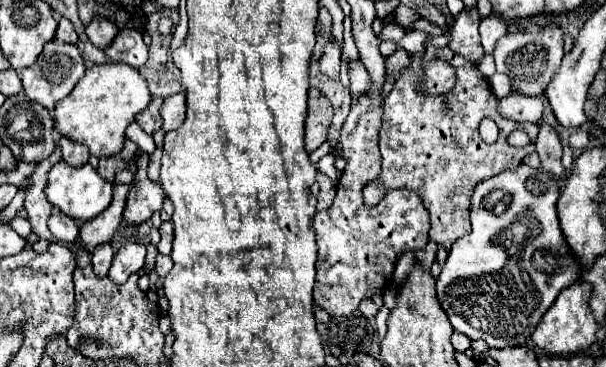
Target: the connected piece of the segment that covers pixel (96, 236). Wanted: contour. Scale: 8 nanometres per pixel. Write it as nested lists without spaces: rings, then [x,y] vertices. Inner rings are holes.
[[[115,185],[111,207],[107,207],[107,211],[103,211],[103,215],[97,215],[95,219],[91,219],[79,227],[81,247],[87,249],[89,255],[93,255],[95,247],[99,247],[101,243],[109,243],[113,239],[115,231],[119,229],[119,225],[123,221],[123,207],[125,207],[129,189],[131,189],[129,185]]]

